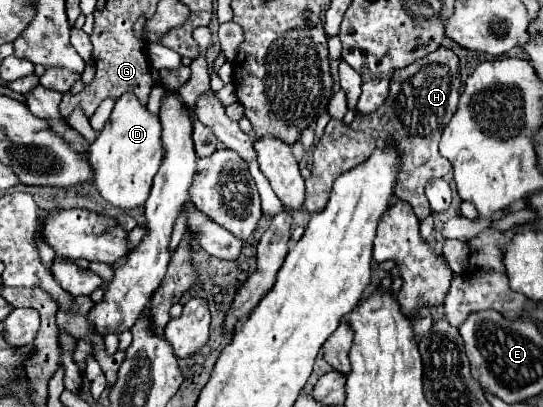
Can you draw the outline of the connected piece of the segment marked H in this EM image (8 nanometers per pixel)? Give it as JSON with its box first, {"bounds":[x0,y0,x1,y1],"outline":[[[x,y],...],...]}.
{"bounds":[305,48,459,222],"outline":[[[437,48],[429,56],[393,72],[389,96],[385,104],[377,108],[377,112],[371,112],[369,116],[355,116],[349,126],[341,120],[331,120],[313,148],[311,176],[305,180],[305,210],[309,214],[321,212],[329,202],[331,186],[337,176],[349,168],[355,168],[357,164],[363,164],[375,148],[395,144],[397,152],[401,154],[401,172],[393,188],[395,196],[403,202],[409,202],[419,222],[423,222],[431,214],[423,192],[425,182],[431,178],[441,178],[451,170],[449,160],[439,154],[439,138],[457,110],[459,88],[459,58],[447,48]]]}

